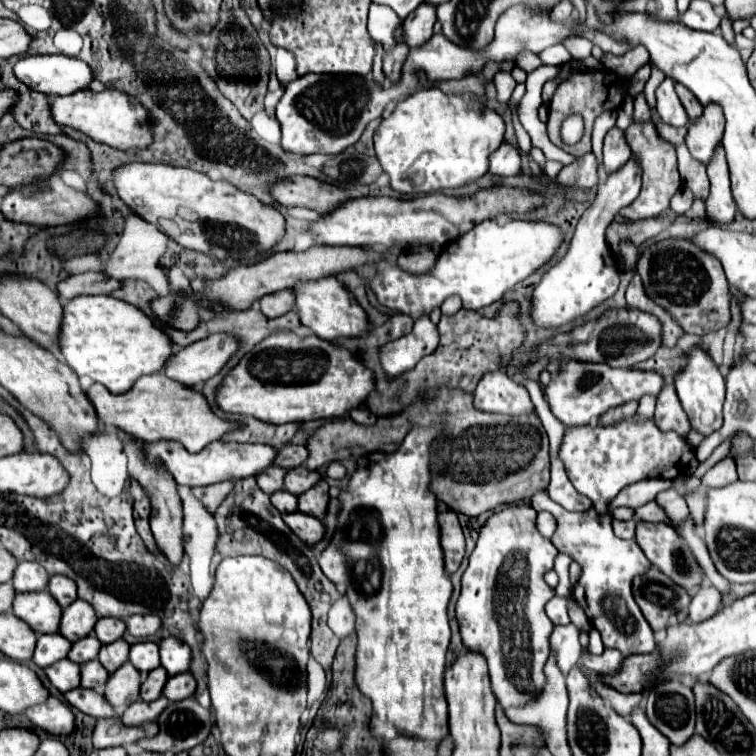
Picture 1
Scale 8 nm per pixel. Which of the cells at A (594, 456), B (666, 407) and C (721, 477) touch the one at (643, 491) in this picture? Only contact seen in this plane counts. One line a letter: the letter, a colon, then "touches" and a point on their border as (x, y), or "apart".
A: touches (632, 484)
B: apart
C: apart

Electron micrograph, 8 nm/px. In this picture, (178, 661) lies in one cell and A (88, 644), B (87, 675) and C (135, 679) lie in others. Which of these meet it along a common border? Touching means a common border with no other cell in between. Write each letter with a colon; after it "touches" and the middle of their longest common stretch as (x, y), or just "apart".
A: apart
B: apart
C: apart

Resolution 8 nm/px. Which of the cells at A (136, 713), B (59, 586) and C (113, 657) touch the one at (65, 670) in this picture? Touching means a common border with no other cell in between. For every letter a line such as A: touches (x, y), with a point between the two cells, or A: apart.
A: apart
B: apart
C: apart

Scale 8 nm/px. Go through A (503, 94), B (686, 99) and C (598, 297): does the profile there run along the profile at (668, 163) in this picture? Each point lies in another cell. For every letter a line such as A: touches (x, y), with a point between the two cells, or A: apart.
A: apart
B: apart
C: touches (640, 184)

